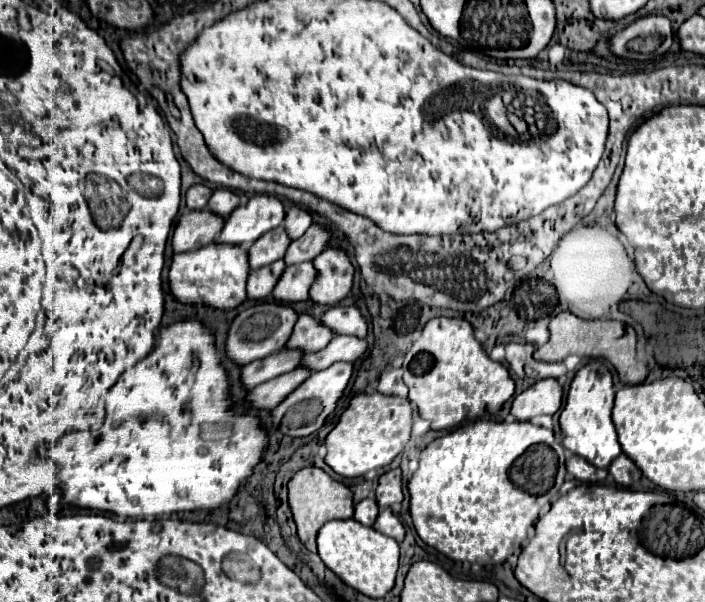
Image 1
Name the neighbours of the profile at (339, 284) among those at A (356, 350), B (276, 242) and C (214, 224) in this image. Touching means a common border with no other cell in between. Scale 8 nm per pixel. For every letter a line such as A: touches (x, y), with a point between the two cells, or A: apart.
A: apart
B: apart
C: apart

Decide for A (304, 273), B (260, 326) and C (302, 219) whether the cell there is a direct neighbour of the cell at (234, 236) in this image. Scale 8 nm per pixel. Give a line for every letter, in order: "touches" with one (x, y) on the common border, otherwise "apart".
A: apart
B: apart
C: touches (284, 215)

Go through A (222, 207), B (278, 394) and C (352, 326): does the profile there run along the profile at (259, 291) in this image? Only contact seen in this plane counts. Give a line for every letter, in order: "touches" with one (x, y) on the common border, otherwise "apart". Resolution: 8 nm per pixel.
A: apart
B: apart
C: apart

